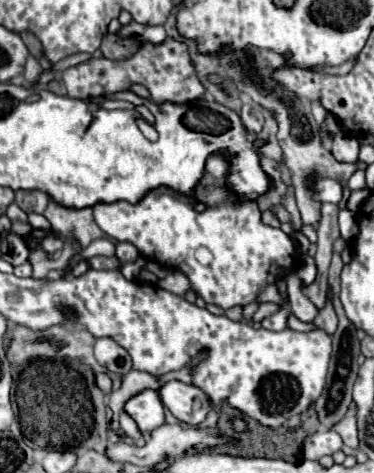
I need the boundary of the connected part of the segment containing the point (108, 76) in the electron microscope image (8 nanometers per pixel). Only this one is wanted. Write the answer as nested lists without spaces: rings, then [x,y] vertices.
[[[166,39],[162,45],[144,43],[142,49],[132,59],[126,61],[110,61],[110,59],[90,59],[78,67],[70,67],[62,73],[62,83],[68,89],[68,97],[90,99],[90,97],[106,97],[112,93],[129,90],[135,83],[142,83],[150,91],[150,99],[154,103],[186,103],[194,99],[202,99],[204,85],[196,77],[196,71],[188,57],[188,47],[184,43]]]

